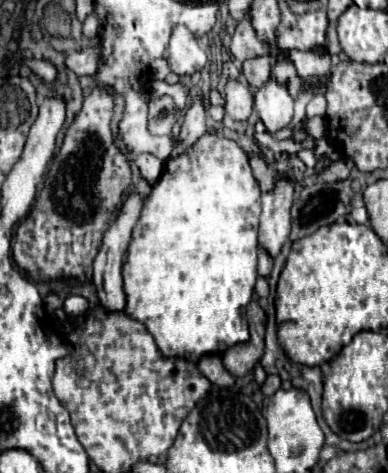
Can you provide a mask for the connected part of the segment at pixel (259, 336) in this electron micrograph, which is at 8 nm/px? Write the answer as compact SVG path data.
M252 300L248 304L246 320L250 324L250 340L246 344L240 344L240 346L236 346L236 348L222 354L224 368L236 378L250 372L258 364L258 360L262 358L262 352L264 352L266 314L264 314L264 310L260 308L260 304L256 300Z

